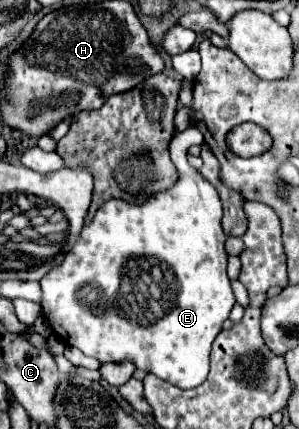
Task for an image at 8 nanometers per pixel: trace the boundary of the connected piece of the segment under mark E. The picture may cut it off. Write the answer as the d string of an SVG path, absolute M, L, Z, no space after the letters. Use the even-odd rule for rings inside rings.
M190 125L170 141L172 163L178 169L176 183L166 189L148 195L142 203L124 199L106 201L94 215L92 223L82 229L78 243L64 257L62 265L54 267L40 281L42 285L42 313L50 323L58 339L70 347L78 347L84 355L98 359L100 363L132 361L136 369L154 373L156 377L180 387L194 389L208 375L208 355L212 341L222 331L236 299L226 275L226 235L222 231L222 203L216 189L186 159L188 147L202 145L202 133ZM148 257L158 259L164 265L162 281L154 281L152 275L126 277L124 267L128 261L144 261ZM128 307L148 309L148 317Z

